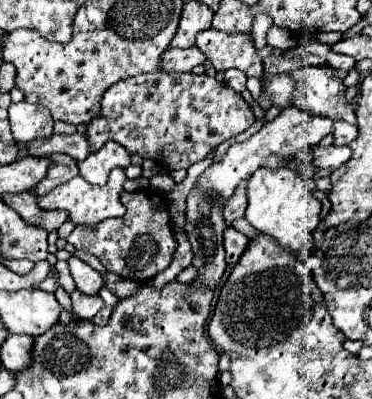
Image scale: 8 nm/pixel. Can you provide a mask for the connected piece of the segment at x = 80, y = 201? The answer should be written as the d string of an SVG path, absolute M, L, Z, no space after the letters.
M116 167L112 173L110 173L110 179L104 187L98 187L98 185L90 185L84 177L74 177L70 179L68 183L60 185L60 187L54 187L52 193L48 195L42 195L38 197L38 205L40 209L44 211L52 211L52 209L62 209L68 213L70 221L76 223L76 225L98 225L100 221L108 219L108 217L122 217L124 215L124 205L120 203L120 193L122 193L122 185L126 181L126 175L124 175L124 169Z

